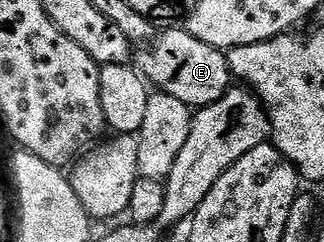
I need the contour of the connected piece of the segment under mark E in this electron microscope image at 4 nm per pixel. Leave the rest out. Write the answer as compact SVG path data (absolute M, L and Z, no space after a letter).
M177 28L166 29L169 30L166 34L158 33L153 42L136 51L136 69L146 83L152 84L160 93L175 96L175 100L183 100L190 108L215 104L215 100L223 97L235 82L226 51L203 44L203 40L195 40L188 29L173 29Z

